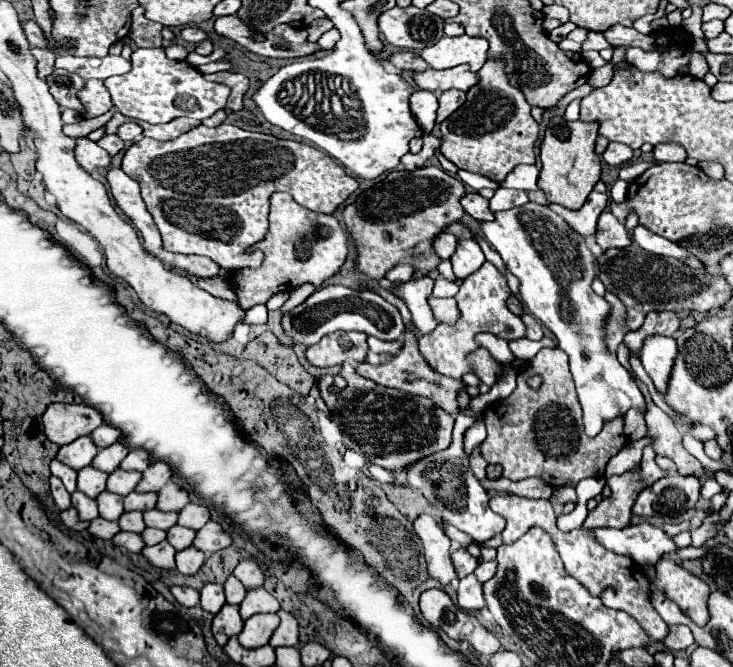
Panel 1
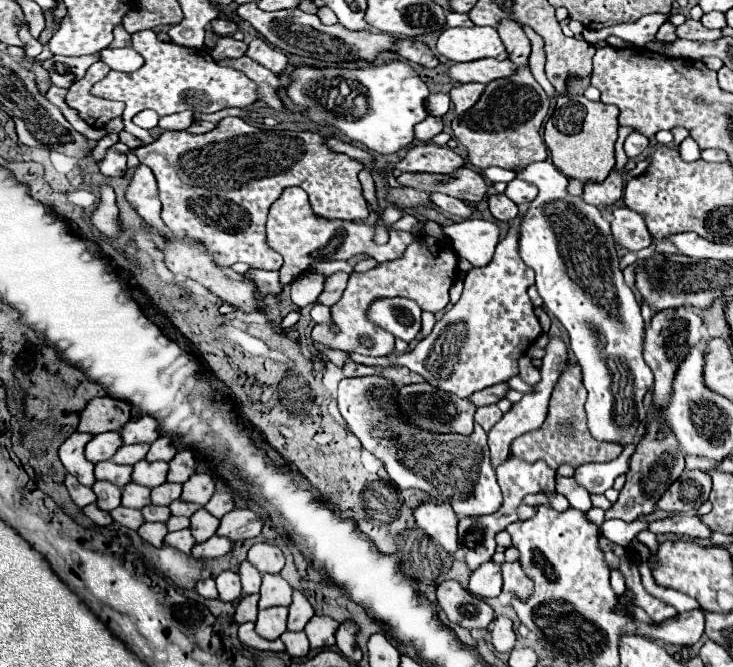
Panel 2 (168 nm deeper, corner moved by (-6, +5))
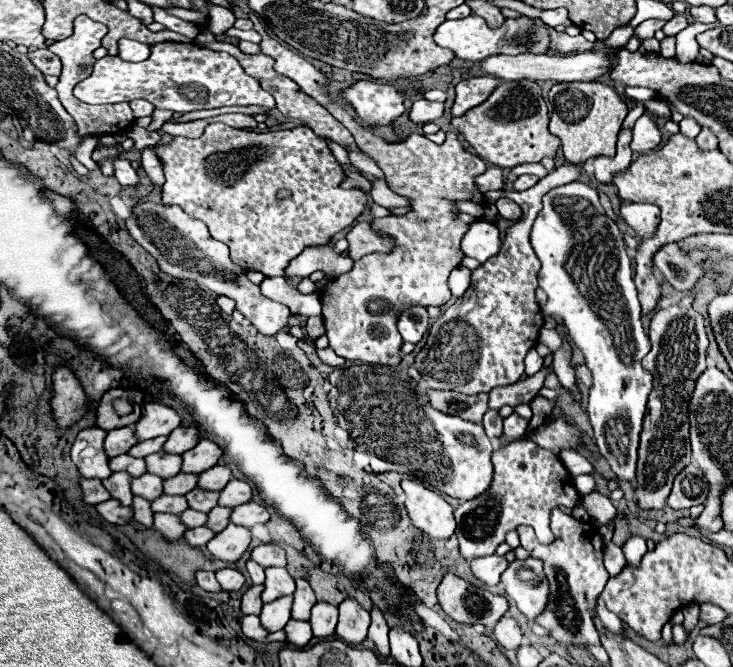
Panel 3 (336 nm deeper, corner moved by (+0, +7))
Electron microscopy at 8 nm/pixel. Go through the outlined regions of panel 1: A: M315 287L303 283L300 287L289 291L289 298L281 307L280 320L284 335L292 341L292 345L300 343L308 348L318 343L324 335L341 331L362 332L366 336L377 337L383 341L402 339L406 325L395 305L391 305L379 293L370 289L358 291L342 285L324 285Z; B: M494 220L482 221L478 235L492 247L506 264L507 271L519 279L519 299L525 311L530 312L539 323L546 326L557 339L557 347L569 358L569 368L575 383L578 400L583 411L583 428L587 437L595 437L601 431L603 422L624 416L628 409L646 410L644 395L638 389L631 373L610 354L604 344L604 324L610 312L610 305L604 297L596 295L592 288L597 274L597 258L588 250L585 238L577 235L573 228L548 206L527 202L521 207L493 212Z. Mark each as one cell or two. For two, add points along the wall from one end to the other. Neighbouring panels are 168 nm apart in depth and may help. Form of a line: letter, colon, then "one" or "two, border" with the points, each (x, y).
A: two, border (317, 288), (302, 302), (288, 312), (282, 313)
B: one

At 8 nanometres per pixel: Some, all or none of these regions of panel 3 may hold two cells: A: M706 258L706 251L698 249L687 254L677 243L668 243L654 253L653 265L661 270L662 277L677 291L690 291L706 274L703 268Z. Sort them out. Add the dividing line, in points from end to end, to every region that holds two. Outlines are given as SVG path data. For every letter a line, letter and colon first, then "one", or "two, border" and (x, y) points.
A: one

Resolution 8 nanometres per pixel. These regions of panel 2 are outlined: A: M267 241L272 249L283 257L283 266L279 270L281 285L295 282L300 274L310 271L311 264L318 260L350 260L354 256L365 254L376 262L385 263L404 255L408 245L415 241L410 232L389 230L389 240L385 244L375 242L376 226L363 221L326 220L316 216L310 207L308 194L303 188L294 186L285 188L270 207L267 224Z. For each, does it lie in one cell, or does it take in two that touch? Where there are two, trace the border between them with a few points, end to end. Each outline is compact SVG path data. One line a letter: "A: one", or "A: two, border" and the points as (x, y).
A: one

